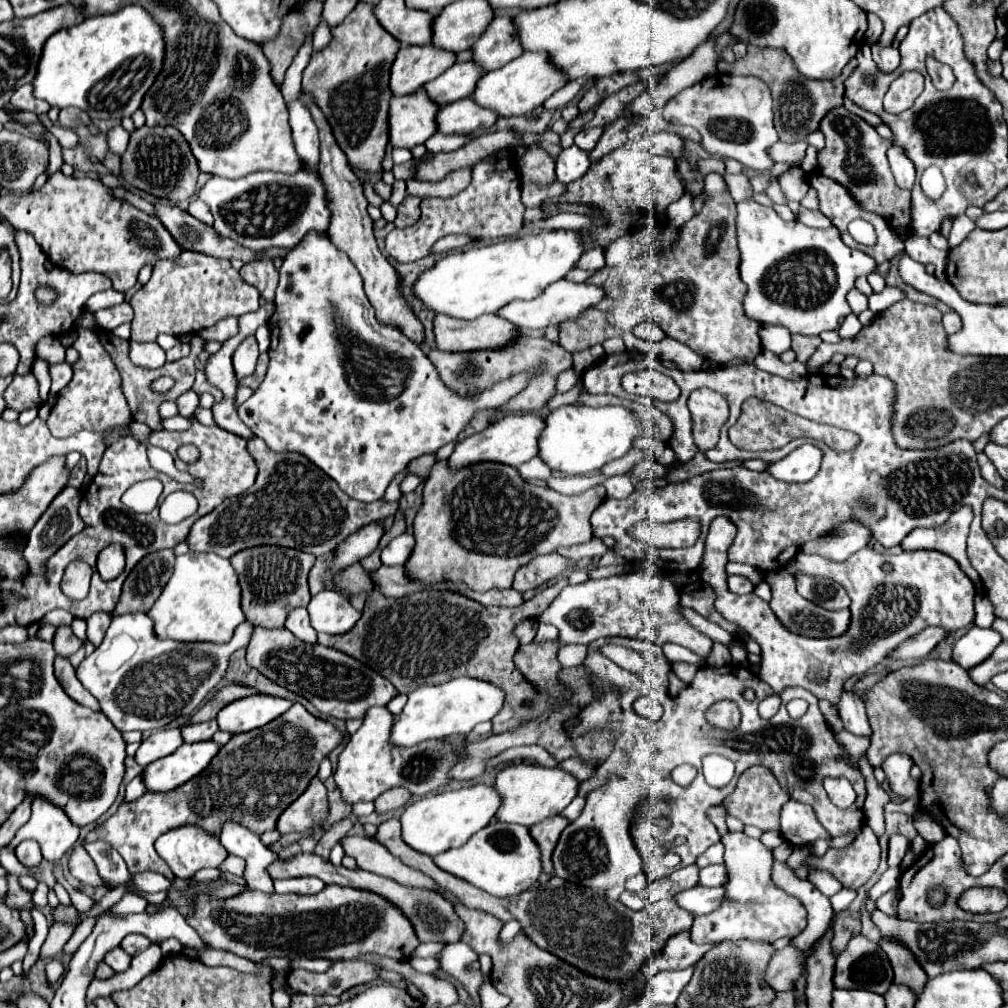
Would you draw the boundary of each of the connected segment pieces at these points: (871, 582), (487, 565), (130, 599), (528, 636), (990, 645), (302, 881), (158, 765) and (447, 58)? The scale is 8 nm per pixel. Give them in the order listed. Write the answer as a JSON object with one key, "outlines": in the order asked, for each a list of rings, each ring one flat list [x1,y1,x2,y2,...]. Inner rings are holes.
{"outlines":[[[717,517,705,539,705,555,701,559,701,579,713,587,717,593,715,609,731,623,739,625,761,645,763,667,759,667,757,677,765,681,775,693,785,687,803,687,811,691,815,697,823,695,823,699,837,705,839,695,843,691,843,683,853,675,865,675,877,663,881,663,889,651,893,651,907,637,921,633,927,625,939,625,947,631,957,631,975,621,975,587,969,577,961,571,955,559,941,551,903,551,901,555,881,555,871,547,865,547,853,553,849,559,841,563,833,563,821,555,805,555,797,553,787,569,791,573,805,571,809,575,821,575,835,579,845,587,851,597,851,625,847,635,837,639,811,639,791,633,779,619,773,619,773,611,769,603,757,595,733,595,727,589,727,549,735,539,735,525],[883,565,891,565,891,571,885,571]],[[443,459,443,461,437,461,429,473,429,479,425,481,425,489,423,489,423,507,421,511,415,515,415,521,413,521,413,529,415,529,415,549,405,565,405,569,409,571,409,575,413,575,415,581,421,581,421,583,441,583,441,581,463,581,467,583,473,591,489,591,489,589,509,589,511,583,513,583,513,575,515,571,529,563,533,557,537,555,543,555,543,553,553,553,555,549,559,547,571,547,571,545,579,545,579,543,587,543,593,539,593,531,591,531,591,515,593,511,605,501,605,487,603,485,595,485,583,493,577,493,577,495,563,495,551,487,539,487,539,485,533,485,533,483,527,483,525,479,521,479,521,475,517,475,517,469,515,467,509,467,509,465,503,465,503,463,473,463,473,467,461,467,461,471,449,471,449,461]],[[171,549,149,553,145,559,141,559,125,579,121,599,111,615,149,611,167,585,173,573,173,563,175,555]],[[523,619,523,621,517,625,517,629,515,629,517,639,519,639,521,645,531,643,533,637,535,637,535,631,537,631,537,619]],[[973,625,953,647,953,661,965,669,983,663,1001,643,1001,635,993,629,981,629]],[[297,877,297,879,279,879,273,883,277,893,317,893,325,887,321,879,315,877]],[[213,739,201,743,183,743,175,753,145,767,143,781,149,791,173,791,199,775,219,753,219,749,221,745]],[[435,45,401,47,391,69,393,95,409,95,439,77,455,63,455,53]]]}

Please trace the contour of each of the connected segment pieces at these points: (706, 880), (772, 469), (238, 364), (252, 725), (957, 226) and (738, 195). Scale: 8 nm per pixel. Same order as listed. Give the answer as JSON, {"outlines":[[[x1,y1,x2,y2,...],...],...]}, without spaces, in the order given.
{"outlines":[[[707,865,705,869,701,869,701,885,709,885,709,887,721,887,727,883,727,869,725,865]],[[805,443,795,451,791,451,787,457,783,457,781,461,769,465,767,471,775,479,787,483,805,483,817,475,821,467,821,459,823,459,823,451,811,443]],[[249,335,247,339,243,339,243,343,233,353,233,365,235,365,237,379,243,379,245,375,251,375,255,371,257,357,259,357,257,341,253,335]],[[251,695,237,699,223,707,217,715,217,723,221,731,229,733,245,733,249,729,257,729,267,725,269,721,283,715,293,705,291,699,281,699,275,695]],[[965,214,953,220,952,228,948,237,949,247,953,248,962,243,967,235,976,227,975,222]],[[725,173,725,181,729,185,729,193,733,197,735,203,747,199,753,195,753,189,749,185,749,179,745,175,731,175,731,173]]]}

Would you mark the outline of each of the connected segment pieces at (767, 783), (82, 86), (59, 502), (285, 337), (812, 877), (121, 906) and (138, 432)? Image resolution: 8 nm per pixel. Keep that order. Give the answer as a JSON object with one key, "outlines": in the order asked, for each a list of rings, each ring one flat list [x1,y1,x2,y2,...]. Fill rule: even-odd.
{"outlines":[[[755,765,749,767,737,781,735,791,725,799,725,807,731,815,739,817,745,825,755,825,763,831,779,831,779,811,789,801,789,793,777,785,777,779,771,769]],[[127,5,117,13,111,15,97,15,87,17,83,23,61,29,55,35,51,35,45,43,41,63,37,67,37,77,33,79,35,97,45,99,49,105,63,107,79,107,85,111,91,119,123,119,131,117,145,97,145,91,151,85,153,79,159,75,163,67,165,57,165,37,161,25,149,15,149,11,143,11,141,5],[145,57,151,61,151,75,145,75]],[[65,487,49,505,49,509,41,515,41,519,35,523,35,527,31,529,29,537,27,537,27,549,23,551,25,559,29,561,29,571,37,577,45,575,45,563,47,559,59,551,73,535,77,535,77,531,83,529,83,521,77,513,79,509,79,501,81,501,81,491,75,487]],[[307,233,285,257,279,287,275,293,275,313,269,319,271,347,269,369,261,387,239,405,243,423,261,437,269,449,297,451,323,469,349,497,357,501,377,501,383,497,391,479,413,459,435,453,445,443,457,439,475,413,499,409,519,395,533,371,517,373,495,383,473,397,461,397,441,383,435,365,405,335,391,325,381,325,365,297,363,279,353,263,333,247,327,235]],[[811,867,811,869,809,869,807,879,809,879,825,897,833,897,833,895,841,889,841,883,839,883,829,871,821,871,821,869,817,869,817,867]],[[125,893,123,899,115,907,111,907,105,912,113,913,115,911,117,915,127,915,127,913,141,913,141,911,145,911,145,907,147,907,147,901,143,897,139,897,135,893]],[[131,421,129,429,133,433,133,439,137,439,137,441,147,441,147,437,151,433,151,429,145,423,139,423,139,421]]]}

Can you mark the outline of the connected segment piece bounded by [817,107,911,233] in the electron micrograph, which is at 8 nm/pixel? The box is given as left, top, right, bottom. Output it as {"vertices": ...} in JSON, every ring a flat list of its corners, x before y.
{"vertices":[[835,107,821,121,825,135,825,149,817,155,823,175,841,183,867,211,881,215,895,233,909,233,911,229,911,191,897,187,887,161,891,141,883,139,875,127,861,117,849,113,845,107]]}

